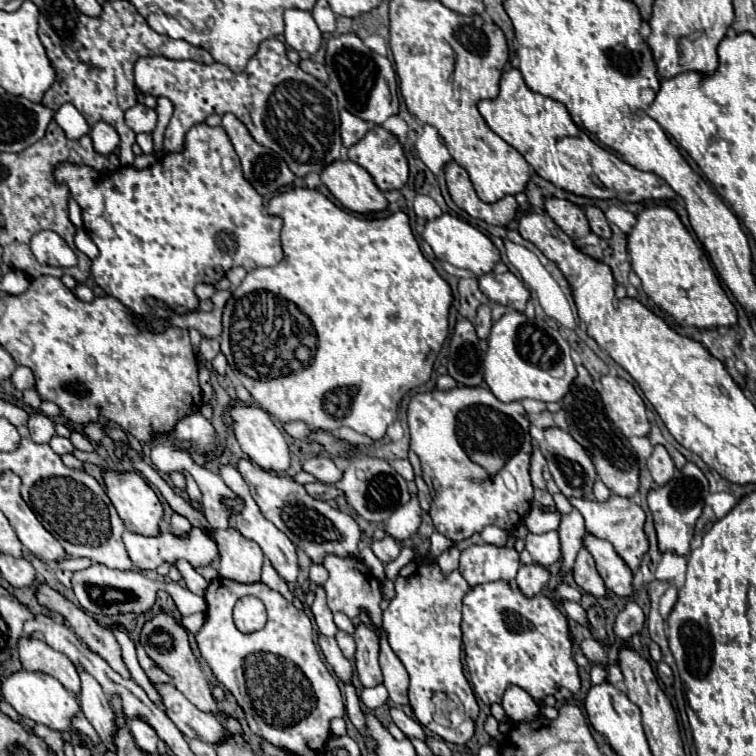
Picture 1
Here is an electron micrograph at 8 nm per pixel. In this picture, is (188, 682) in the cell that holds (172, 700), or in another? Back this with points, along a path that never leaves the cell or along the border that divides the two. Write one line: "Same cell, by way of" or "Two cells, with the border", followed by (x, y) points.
Two cells, with the border (171, 682), (199, 710), (220, 717)

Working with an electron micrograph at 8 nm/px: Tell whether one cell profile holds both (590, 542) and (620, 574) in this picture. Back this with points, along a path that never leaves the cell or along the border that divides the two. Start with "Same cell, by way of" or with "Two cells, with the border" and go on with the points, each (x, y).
Same cell, by way of (613, 560)

